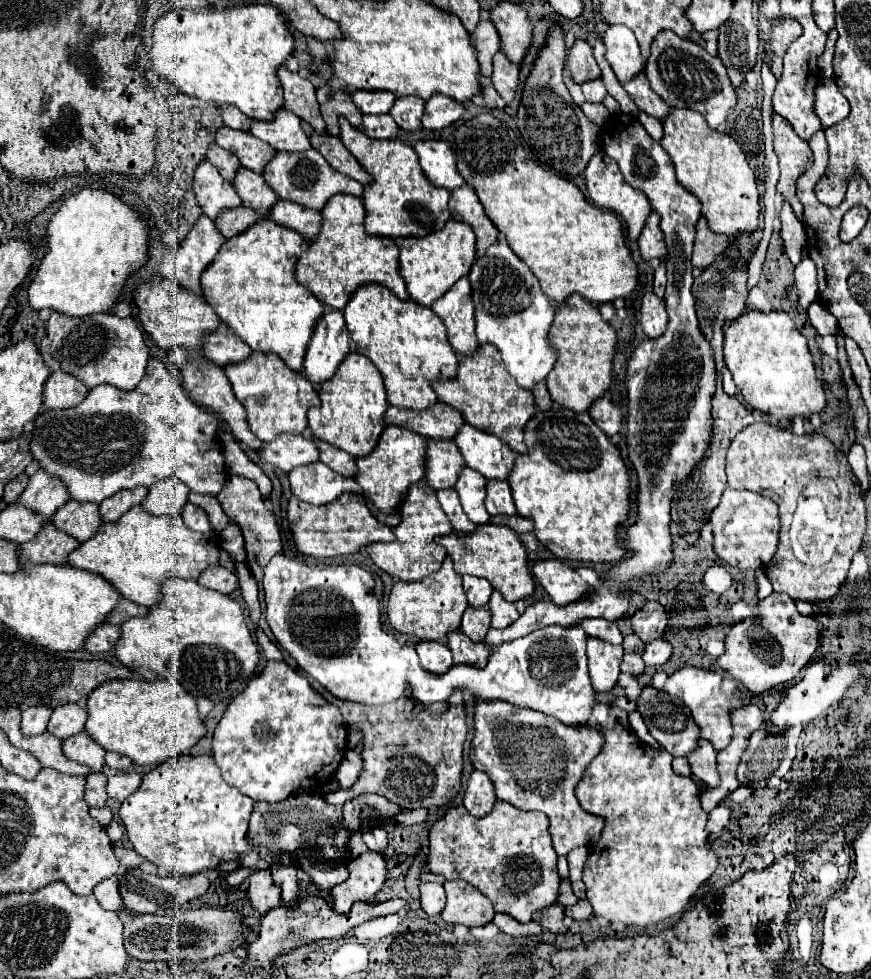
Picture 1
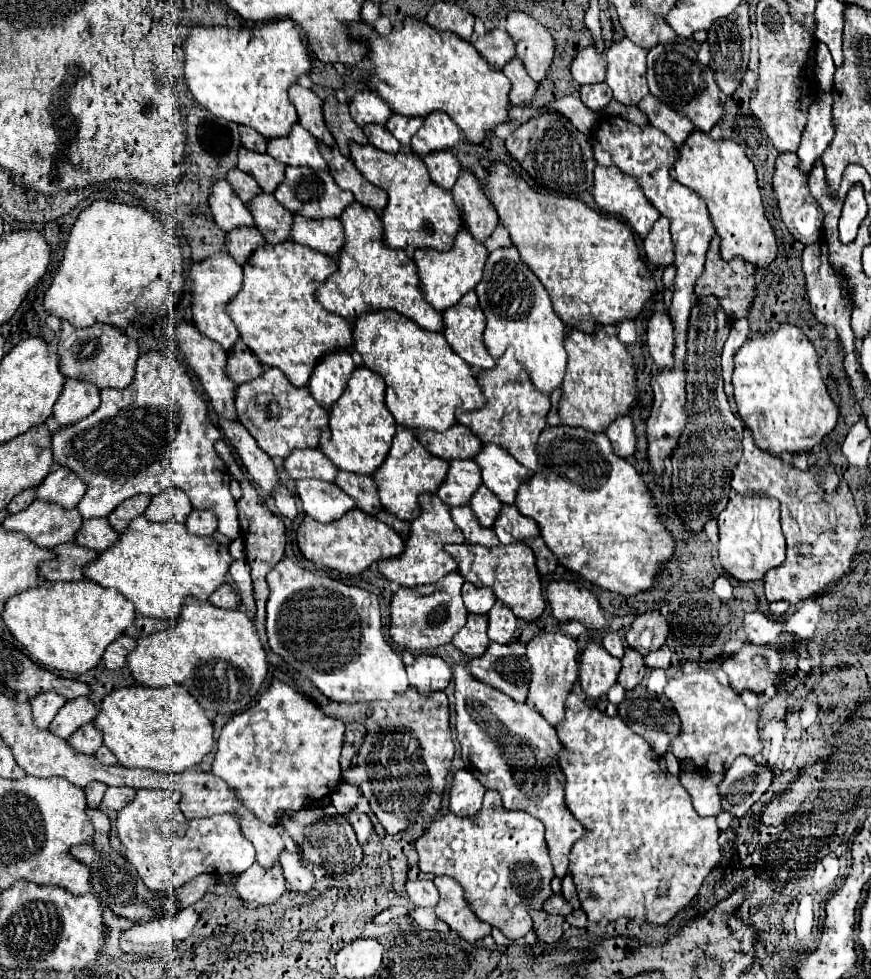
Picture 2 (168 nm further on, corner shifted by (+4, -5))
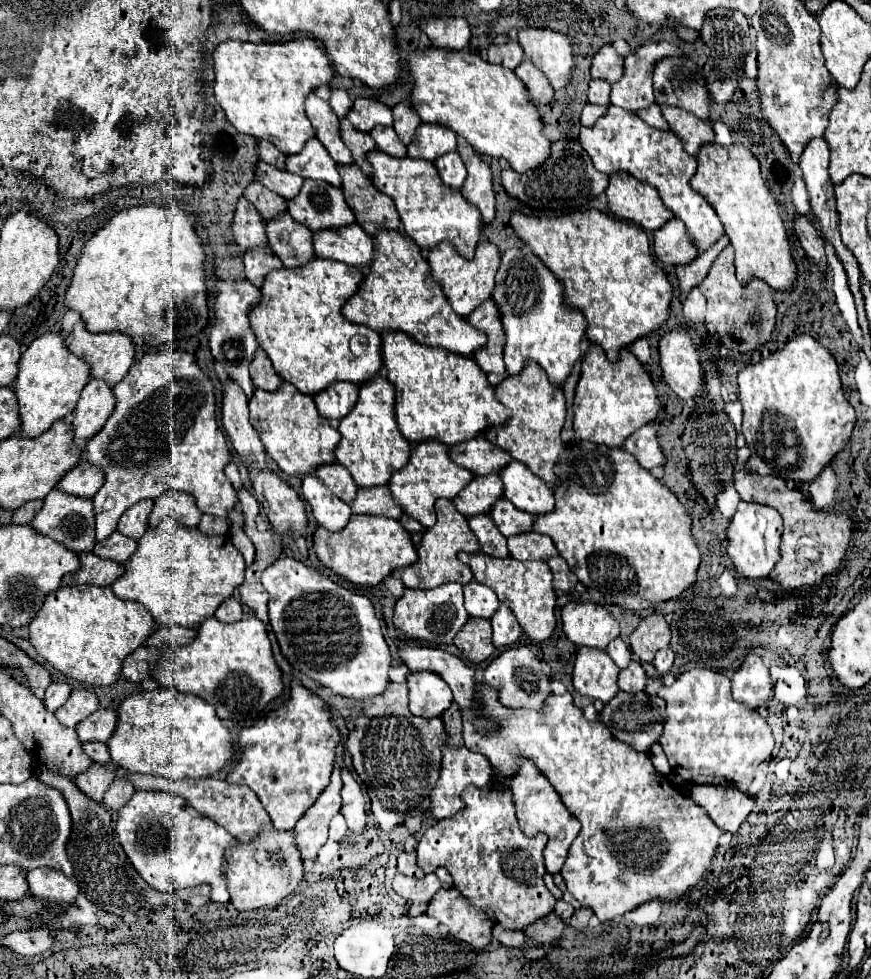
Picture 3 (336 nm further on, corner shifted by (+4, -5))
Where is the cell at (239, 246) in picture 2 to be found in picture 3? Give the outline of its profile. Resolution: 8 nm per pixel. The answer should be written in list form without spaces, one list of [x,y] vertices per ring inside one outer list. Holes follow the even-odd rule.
[[[258,246],[256,250],[248,250],[244,256],[244,272],[246,278],[256,286],[262,288],[266,274],[272,270],[280,270],[284,264],[280,258],[268,248],[268,246]]]

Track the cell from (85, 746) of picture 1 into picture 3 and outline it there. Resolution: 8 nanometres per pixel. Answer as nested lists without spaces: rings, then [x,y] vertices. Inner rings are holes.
[[[98,708],[92,716],[88,716],[76,726],[76,734],[82,742],[94,742],[94,740],[108,742],[108,738],[116,730],[116,724],[118,724],[116,710]]]

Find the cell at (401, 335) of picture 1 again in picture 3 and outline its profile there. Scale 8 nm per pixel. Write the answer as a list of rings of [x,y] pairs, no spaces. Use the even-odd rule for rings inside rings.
[[[402,332],[382,334],[382,356],[386,378],[396,388],[398,428],[412,444],[438,440],[454,446],[510,420],[510,410],[496,400],[486,372],[474,360],[452,356],[448,350],[422,346]]]

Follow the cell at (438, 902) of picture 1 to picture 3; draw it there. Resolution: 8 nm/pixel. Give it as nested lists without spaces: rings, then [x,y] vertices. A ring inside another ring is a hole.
[[[396,872],[392,888],[404,900],[410,900],[412,904],[424,904],[430,902],[432,896],[440,890],[440,880],[436,878],[436,874],[426,874],[424,878],[412,878]]]

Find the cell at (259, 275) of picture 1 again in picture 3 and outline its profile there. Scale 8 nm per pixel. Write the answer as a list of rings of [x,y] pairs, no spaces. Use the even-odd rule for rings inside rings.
[[[314,258],[302,268],[296,270],[274,270],[266,276],[262,286],[262,302],[250,312],[252,328],[258,336],[260,348],[268,352],[276,372],[290,384],[294,384],[302,394],[318,394],[332,386],[334,382],[352,382],[352,384],[366,384],[374,378],[382,368],[382,342],[380,334],[370,330],[368,326],[352,324],[344,318],[342,306],[350,300],[352,294],[358,292],[364,280],[364,272],[342,262],[334,260],[320,260]]]

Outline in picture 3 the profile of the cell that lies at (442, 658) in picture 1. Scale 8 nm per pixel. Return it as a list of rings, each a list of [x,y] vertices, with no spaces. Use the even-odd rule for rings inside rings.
[[[420,672],[408,676],[408,700],[410,712],[420,718],[440,718],[454,702],[452,690],[444,686],[442,678],[436,674]]]

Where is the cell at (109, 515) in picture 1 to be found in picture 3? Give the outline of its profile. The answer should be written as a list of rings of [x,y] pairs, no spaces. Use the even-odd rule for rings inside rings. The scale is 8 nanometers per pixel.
[[[144,500],[144,502],[138,502],[136,506],[128,508],[118,522],[118,532],[128,538],[138,540],[148,528],[148,514],[152,512],[152,506],[154,506],[152,500]]]

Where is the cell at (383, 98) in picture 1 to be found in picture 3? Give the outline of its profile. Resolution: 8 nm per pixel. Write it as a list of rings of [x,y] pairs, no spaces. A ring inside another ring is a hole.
[[[358,98],[352,104],[346,118],[360,132],[370,132],[378,124],[392,126],[392,122],[394,122],[392,120],[392,110],[386,104],[382,104],[378,100],[368,100],[368,98]]]

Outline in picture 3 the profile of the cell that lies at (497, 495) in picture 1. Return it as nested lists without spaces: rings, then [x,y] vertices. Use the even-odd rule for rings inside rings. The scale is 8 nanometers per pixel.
[[[536,532],[510,536],[508,548],[510,548],[510,556],[516,558],[516,560],[522,560],[522,562],[526,562],[526,560],[546,562],[548,558],[558,556],[558,550],[556,550],[552,538],[536,534]]]

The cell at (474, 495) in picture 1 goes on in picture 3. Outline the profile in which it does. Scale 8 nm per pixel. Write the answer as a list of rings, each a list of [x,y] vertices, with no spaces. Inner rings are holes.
[[[502,498],[500,502],[496,502],[496,506],[492,508],[492,514],[490,514],[494,520],[496,520],[496,526],[498,530],[508,538],[512,534],[524,534],[524,532],[530,532],[532,530],[532,524],[534,524],[534,516],[528,514],[528,512],[522,512],[518,510],[510,500]]]

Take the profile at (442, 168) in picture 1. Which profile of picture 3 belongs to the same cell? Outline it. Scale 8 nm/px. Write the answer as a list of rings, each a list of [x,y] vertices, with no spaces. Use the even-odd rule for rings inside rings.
[[[454,150],[454,152],[448,152],[444,154],[440,160],[434,162],[438,166],[438,172],[440,172],[440,178],[444,180],[446,186],[452,186],[452,188],[462,188],[468,172],[466,172],[466,166],[460,158],[460,154]]]

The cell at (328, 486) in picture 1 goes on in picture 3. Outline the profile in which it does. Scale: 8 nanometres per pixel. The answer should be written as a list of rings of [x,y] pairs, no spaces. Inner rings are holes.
[[[306,476],[302,480],[302,494],[308,500],[312,514],[320,526],[332,532],[340,532],[348,524],[352,516],[350,506],[340,502],[340,498],[336,498],[316,476]]]

